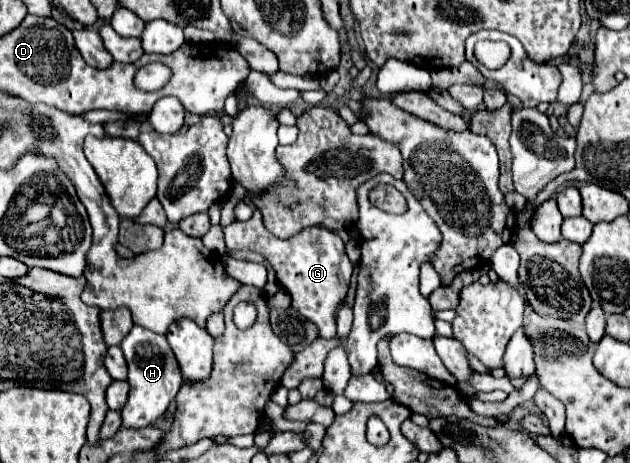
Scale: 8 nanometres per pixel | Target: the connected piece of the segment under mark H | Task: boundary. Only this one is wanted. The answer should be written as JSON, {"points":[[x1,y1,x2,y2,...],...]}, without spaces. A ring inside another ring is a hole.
{"points":[[133,327,129,335,123,339,121,349,127,359,129,367,129,399,127,405,121,411,121,429,143,429,153,425,169,407,169,403,179,393,183,379,177,365,177,359,165,339,165,335,157,335,153,331,147,331,143,327]]}

